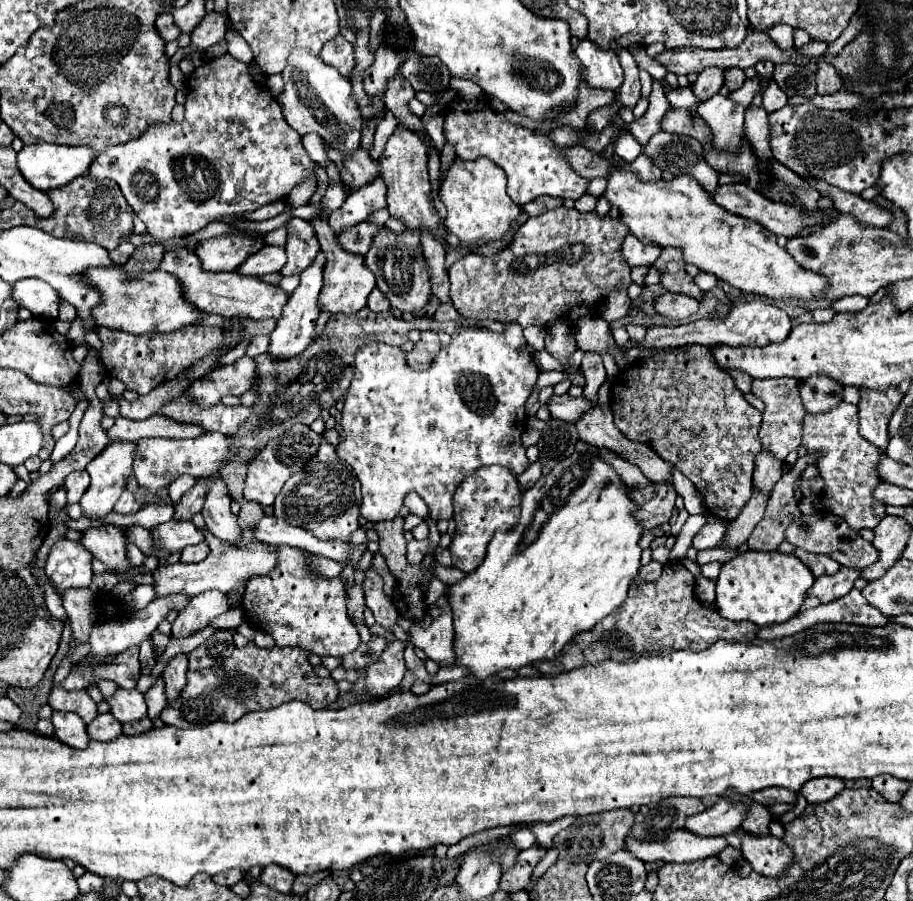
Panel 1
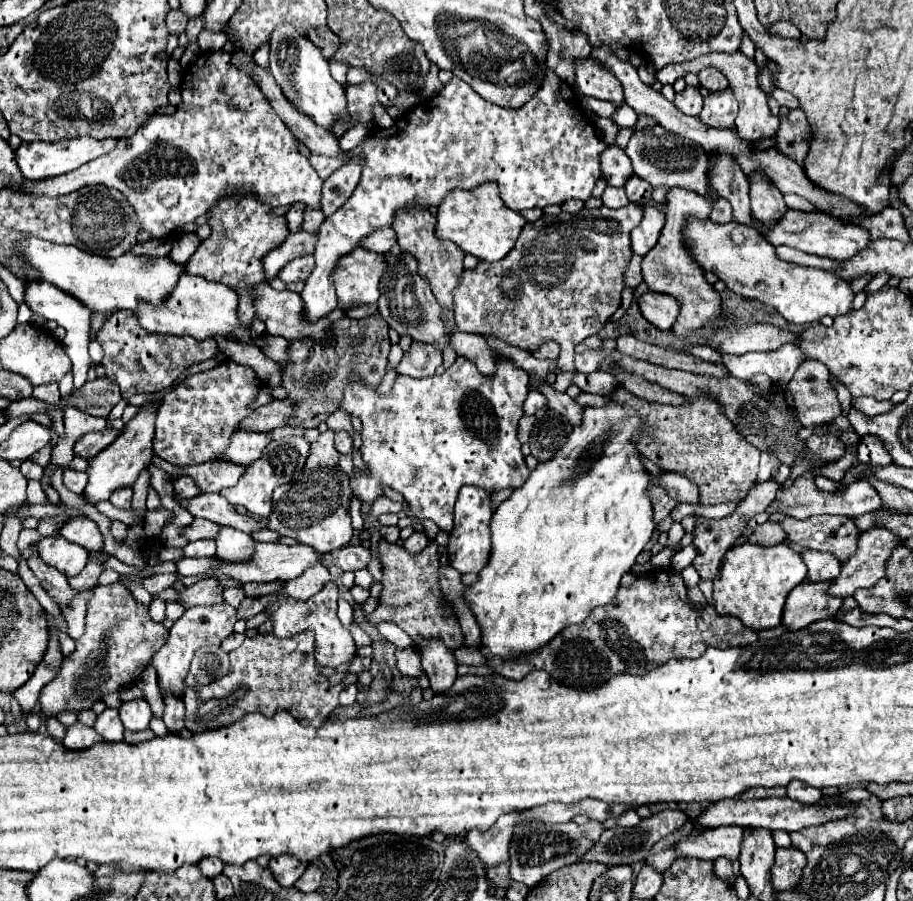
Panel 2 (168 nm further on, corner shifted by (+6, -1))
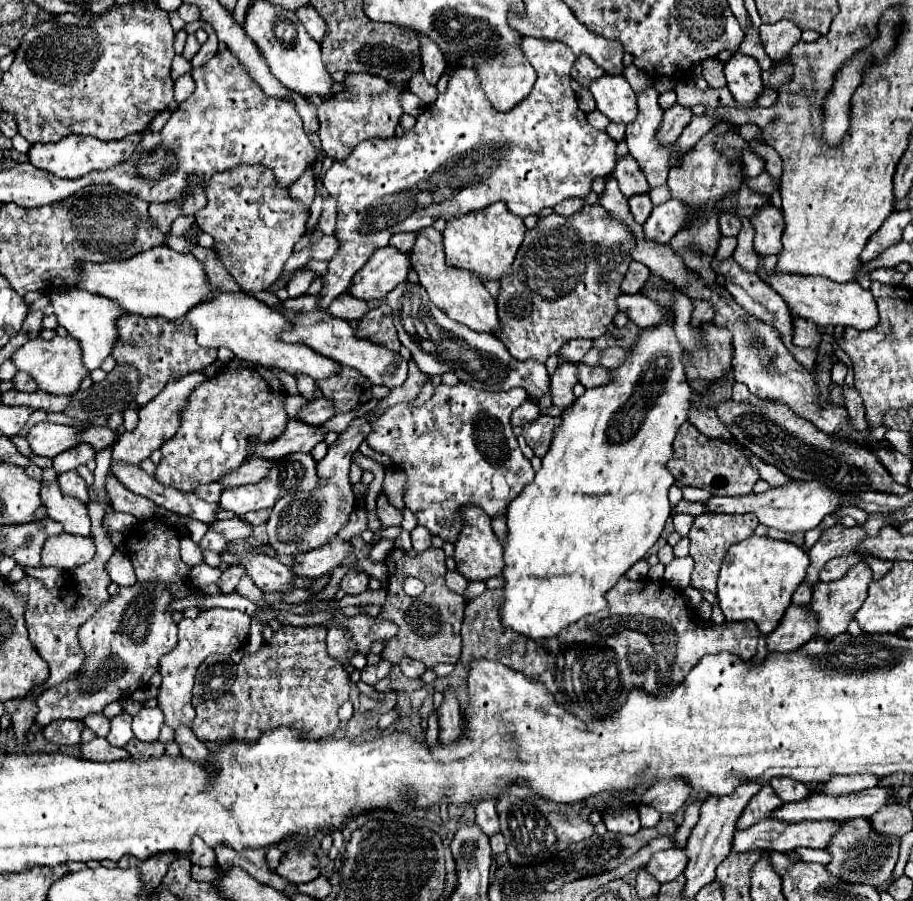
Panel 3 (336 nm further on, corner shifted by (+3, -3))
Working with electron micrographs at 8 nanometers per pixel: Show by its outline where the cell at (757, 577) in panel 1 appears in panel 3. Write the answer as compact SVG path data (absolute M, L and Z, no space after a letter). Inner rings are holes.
M751 535L745 541L735 543L721 565L717 581L717 597L725 621L755 621L763 635L771 633L791 605L791 595L805 579L807 567L807 553L789 541Z

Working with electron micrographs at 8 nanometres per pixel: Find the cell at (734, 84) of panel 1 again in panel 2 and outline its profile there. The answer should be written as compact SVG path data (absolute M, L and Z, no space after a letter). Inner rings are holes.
M714 67L702 69L702 71L698 73L698 77L700 77L700 85L706 87L708 91L712 91L712 93L714 93L714 91L722 91L722 89L728 87L724 75L722 75L718 69L714 69Z

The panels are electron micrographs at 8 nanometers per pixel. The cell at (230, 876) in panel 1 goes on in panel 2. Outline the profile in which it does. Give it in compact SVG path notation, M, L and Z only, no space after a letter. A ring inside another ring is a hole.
M204 857L202 861L198 861L198 867L206 877L214 877L214 875L222 873L224 863L218 857Z

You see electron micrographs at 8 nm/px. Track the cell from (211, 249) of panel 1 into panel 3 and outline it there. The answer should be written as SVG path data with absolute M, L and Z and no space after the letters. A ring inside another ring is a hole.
M239 165L213 175L207 183L207 205L195 215L201 231L213 237L215 255L245 293L261 293L279 279L293 245L307 231L307 219L309 213L291 201L289 191L277 187L273 173L261 165Z

